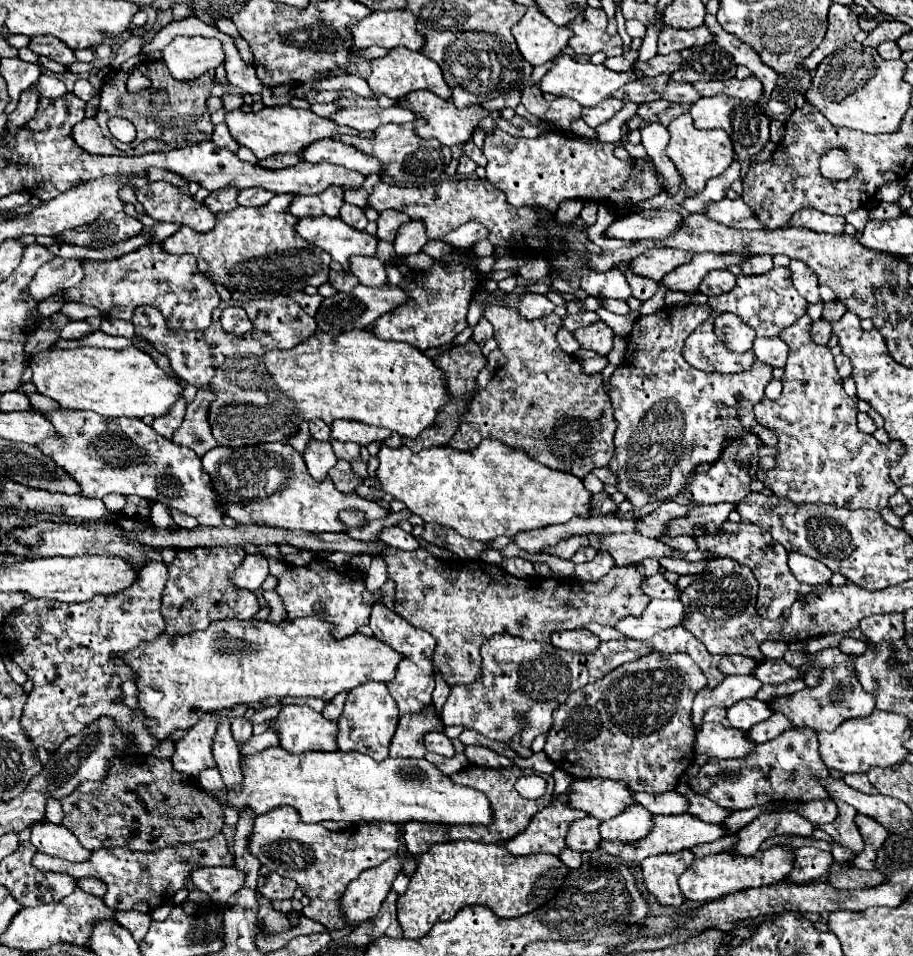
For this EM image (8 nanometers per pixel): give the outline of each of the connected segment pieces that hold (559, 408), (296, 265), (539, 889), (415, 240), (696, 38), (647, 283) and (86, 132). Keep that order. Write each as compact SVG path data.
M489 306L485 310L485 318L495 328L493 338L497 340L499 350L505 354L507 364L495 370L493 380L487 384L487 388L481 390L481 394L477 394L475 400L469 404L469 410L461 418L459 428L451 436L447 446L455 450L469 450L475 448L483 438L495 438L505 442L507 446L523 448L537 462L555 470L571 472L577 478L585 478L593 468L609 466L615 450L613 434L617 428L613 408L605 394L601 374L583 374L579 362L557 346L555 334L561 326L561 318L557 314L549 314L537 320L525 320L523 316L517 316L515 308L505 306Z
M279 194L257 208L239 206L231 212L221 212L211 232L195 232L189 226L181 226L179 232L163 240L163 248L169 254L193 254L197 268L207 272L213 282L223 284L239 302L291 294L309 284L317 288L329 280L329 264L333 258L329 252L297 236L295 224L299 218L287 210L293 198L293 194Z
M443 842L421 854L409 888L397 900L397 916L405 938L425 936L433 924L451 920L463 906L487 906L499 918L517 918L547 904L567 876L567 866L553 854L513 856L501 844Z
M413 220L409 224L403 224L397 232L397 238L393 240L393 248L395 248L395 258L387 260L387 264L395 266L403 276L409 276L409 268L405 266L405 258L409 254L417 254L423 250L423 246L427 244L427 236L425 236L425 228L419 220Z
M703 24L693 30L677 30L671 26L665 26L659 34L659 54L669 54L673 50L685 50L685 48L695 48L703 44L715 42L713 32Z
M619 262L619 264L617 264L617 268L619 268L621 272L625 272L625 276L627 276L629 286L633 288L633 296L639 298L641 302L649 300L649 298L655 294L655 290L657 290L657 282L655 282L655 280L649 280L649 278L645 278L645 276L639 276L639 274L633 272L629 266L631 266L631 262Z
M85 118L81 120L79 124L73 126L73 140L83 148L87 150L89 154L103 154L103 156L109 156L109 154L121 154L113 142L109 138L103 136L99 124L95 118Z

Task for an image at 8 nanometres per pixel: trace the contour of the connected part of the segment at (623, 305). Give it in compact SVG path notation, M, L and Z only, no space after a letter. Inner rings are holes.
M609 298L609 300L603 302L603 306L605 306L609 312L621 314L621 316L627 316L627 314L629 314L629 306L627 306L627 302L623 302L623 300L613 300L613 298Z

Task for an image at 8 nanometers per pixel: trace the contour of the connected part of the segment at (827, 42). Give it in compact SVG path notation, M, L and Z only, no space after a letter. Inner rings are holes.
M833 4L829 10L829 28L827 28L825 40L815 48L815 52L809 54L809 58L805 58L803 66L809 70L815 70L825 56L853 42L857 32L861 32L859 16L853 14L851 4Z

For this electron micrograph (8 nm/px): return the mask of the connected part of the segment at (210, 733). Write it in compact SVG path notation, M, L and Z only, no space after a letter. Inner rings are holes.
M219 714L201 716L201 720L193 728L189 728L187 736L175 744L171 762L177 772L199 776L205 768L217 768L217 762L213 758L213 738L217 726Z

